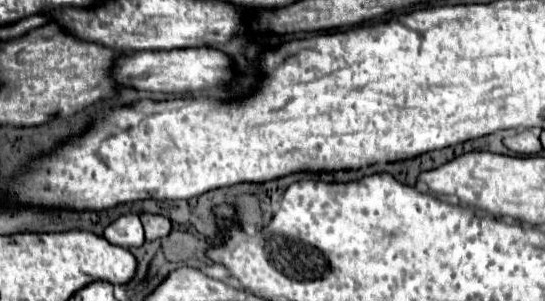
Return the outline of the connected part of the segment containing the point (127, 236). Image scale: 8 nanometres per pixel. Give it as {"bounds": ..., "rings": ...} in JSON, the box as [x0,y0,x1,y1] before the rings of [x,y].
{"bounds":[103,214,145,248],"rings":[[[125,214],[121,218],[117,218],[115,222],[111,222],[103,236],[115,244],[115,246],[123,246],[123,248],[133,248],[133,246],[141,246],[145,242],[143,238],[143,226],[139,222],[137,214]]]}

